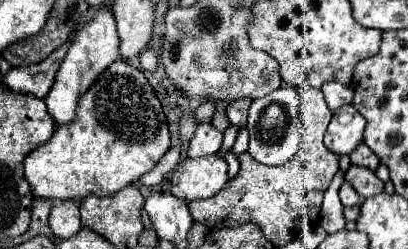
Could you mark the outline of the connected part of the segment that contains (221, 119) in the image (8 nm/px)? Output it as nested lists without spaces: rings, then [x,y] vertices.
[[[217,100],[217,108],[215,108],[215,116],[213,116],[213,126],[217,130],[225,130],[229,126],[227,108],[229,108],[229,102],[227,100]]]

